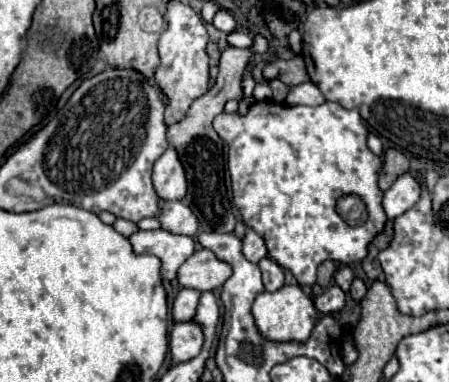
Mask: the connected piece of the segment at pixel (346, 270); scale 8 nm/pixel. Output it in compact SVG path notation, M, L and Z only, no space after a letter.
M342 267L342 269L338 269L336 275L334 275L334 281L336 281L336 285L338 285L342 291L348 291L348 289L350 289L352 279L354 279L354 275L352 275L352 269L350 269L350 267Z

